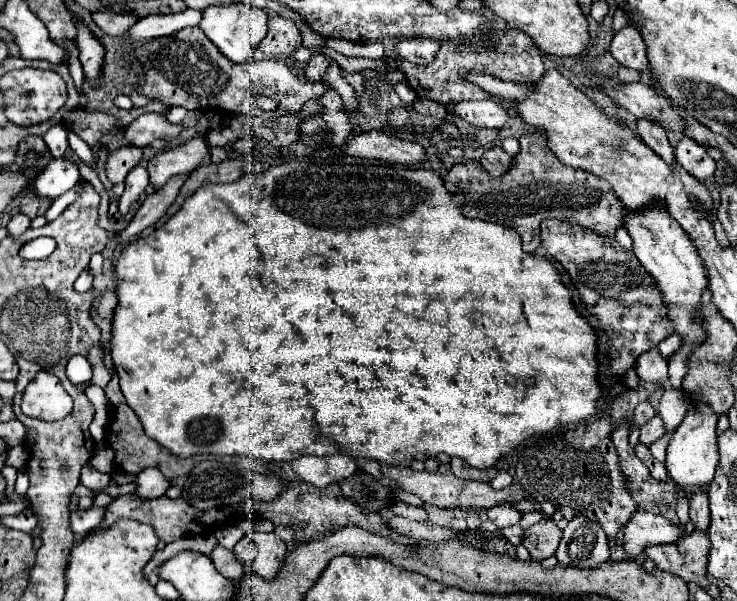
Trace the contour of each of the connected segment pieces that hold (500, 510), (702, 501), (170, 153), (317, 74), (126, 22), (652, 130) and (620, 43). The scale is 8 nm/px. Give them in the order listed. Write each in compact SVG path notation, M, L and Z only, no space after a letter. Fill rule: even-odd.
M499 504L499 506L493 506L493 508L487 508L487 516L497 528L513 526L521 518L521 514L511 504Z
M697 492L691 496L689 516L691 516L691 522L695 524L697 530L701 530L701 532L707 530L707 526L709 526L709 502L707 502L705 492Z
M193 138L187 144L173 148L173 150L163 150L157 152L149 160L149 182L155 186L155 190L161 190L167 180L171 180L177 174L191 174L197 170L209 156L209 146L205 144L203 138Z
M319 54L313 56L305 66L305 78L311 82L319 82L323 78L323 74L327 72L327 66L329 66L329 62L325 56L319 56Z
M93 12L93 22L109 36L119 36L127 32L137 18L133 14L105 14L105 12Z
M639 118L637 120L637 134L643 138L643 142L655 150L659 156L663 156L665 162L673 160L673 146L667 140L667 132L659 128L659 124L653 124L653 120Z
M627 24L619 32L613 34L611 42L611 54L615 60L627 68L635 70L647 70L647 48L643 44L643 36L639 36L639 28L631 28Z

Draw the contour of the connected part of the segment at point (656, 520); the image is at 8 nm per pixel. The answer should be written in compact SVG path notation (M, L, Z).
M643 510L633 512L631 518L623 524L621 532L625 540L623 548L629 554L629 558L639 556L645 546L675 542L679 536L685 534L677 524L669 522L661 514Z

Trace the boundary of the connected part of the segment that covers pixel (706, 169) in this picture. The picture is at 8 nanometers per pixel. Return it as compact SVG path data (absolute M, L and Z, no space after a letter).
M683 138L675 148L675 160L695 178L705 180L715 172L715 160L707 154L707 150L691 138Z

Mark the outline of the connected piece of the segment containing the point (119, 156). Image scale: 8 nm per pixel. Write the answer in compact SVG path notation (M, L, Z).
M123 146L123 148L119 148L119 150L115 150L107 156L105 172L107 172L107 178L109 178L111 186L125 180L125 176L131 172L131 168L135 168L139 164L141 154L143 154L141 148Z

